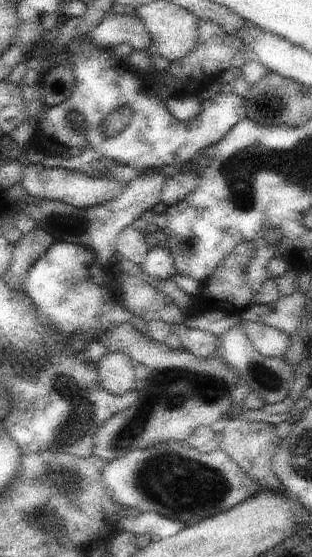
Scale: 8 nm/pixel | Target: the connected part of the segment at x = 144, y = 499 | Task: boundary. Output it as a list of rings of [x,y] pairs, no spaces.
[[[186,440],[165,442],[147,449],[135,450],[122,458],[106,462],[103,466],[102,480],[104,486],[111,491],[115,503],[140,512],[170,515],[169,519],[184,523],[196,515],[204,520],[225,510],[233,509],[258,491],[265,489],[249,479],[224,451],[217,448],[208,454],[199,453],[191,449]]]

